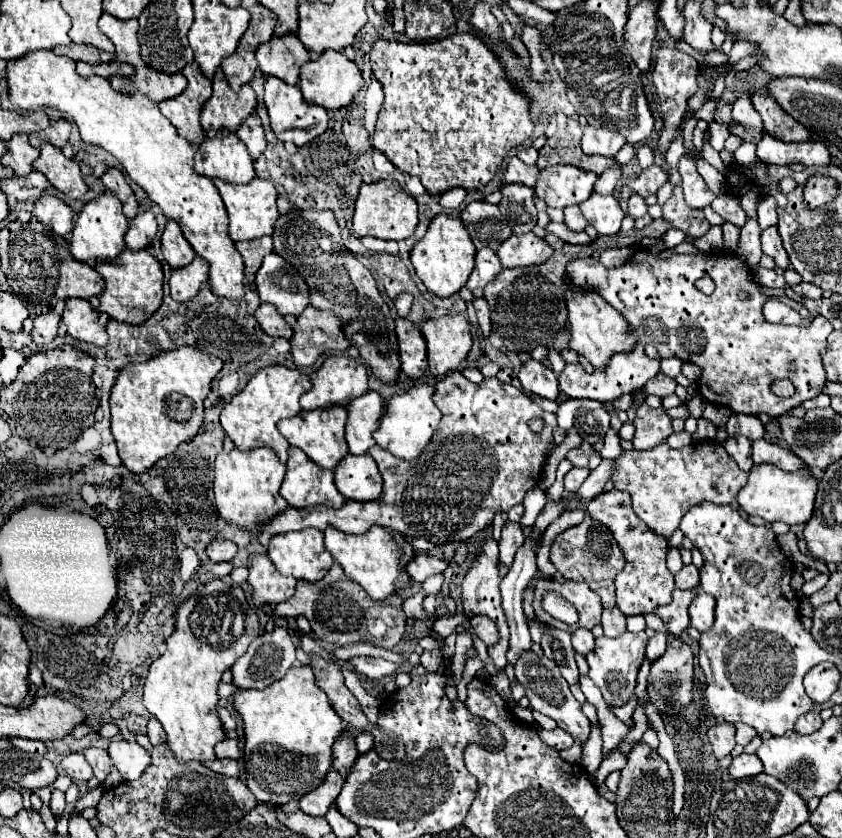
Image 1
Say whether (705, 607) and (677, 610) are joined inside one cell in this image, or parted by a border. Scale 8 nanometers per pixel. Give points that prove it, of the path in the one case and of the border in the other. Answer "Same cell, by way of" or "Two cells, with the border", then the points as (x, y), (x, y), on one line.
Two cells, with the border (690, 625), (690, 616), (688, 613), (689, 606), (691, 605), (691, 602), (693, 602), (693, 600), (697, 597), (699, 590)

